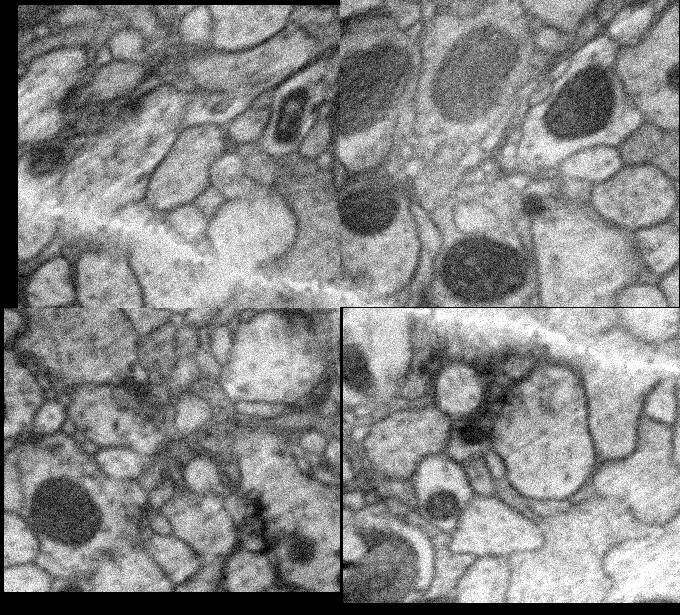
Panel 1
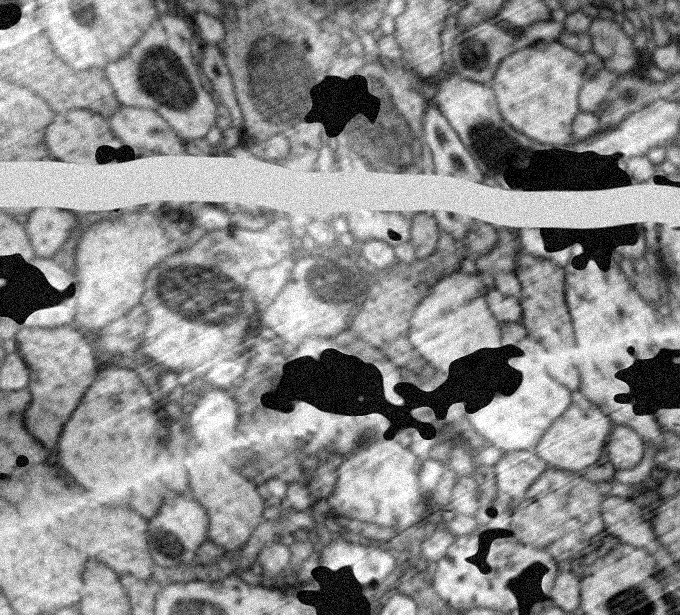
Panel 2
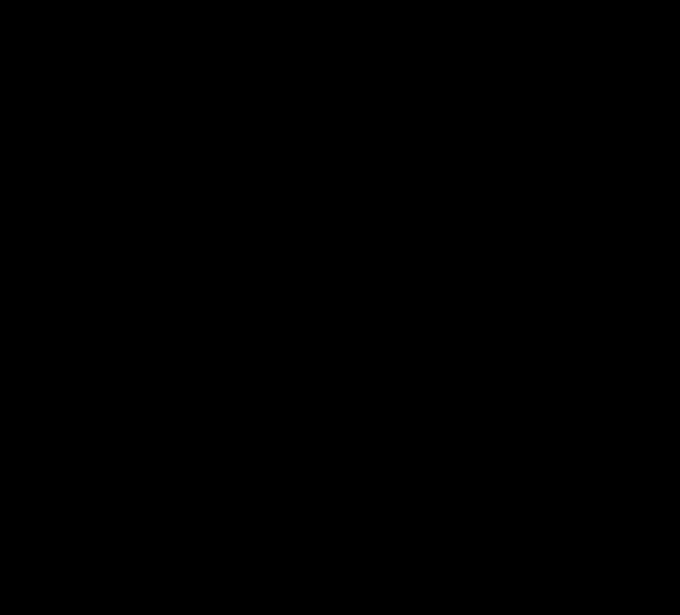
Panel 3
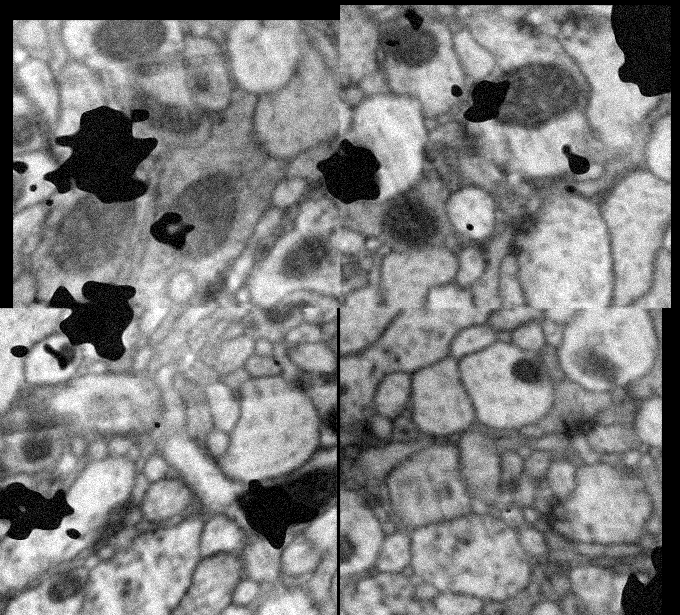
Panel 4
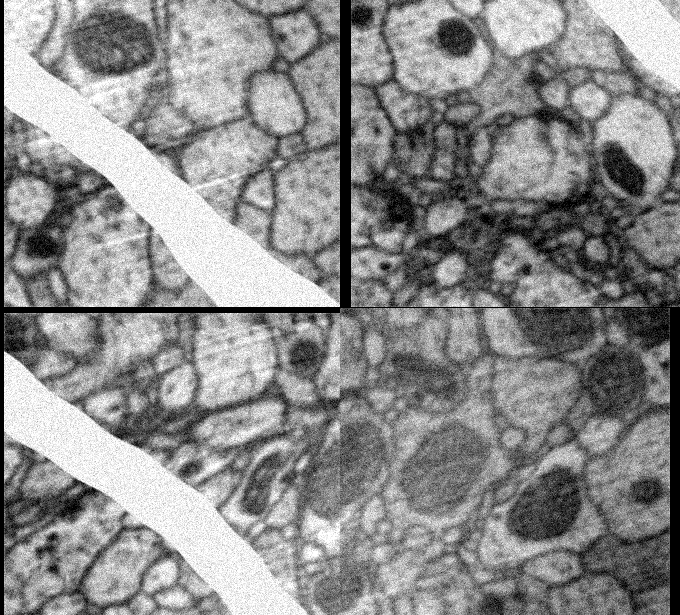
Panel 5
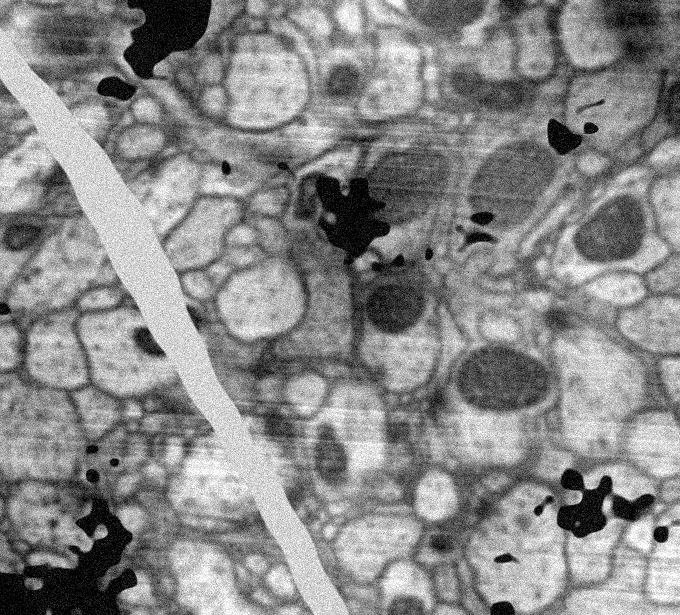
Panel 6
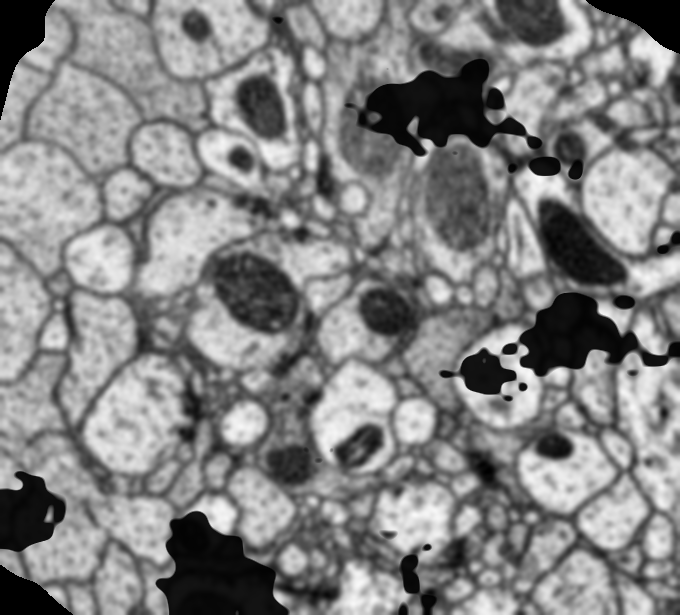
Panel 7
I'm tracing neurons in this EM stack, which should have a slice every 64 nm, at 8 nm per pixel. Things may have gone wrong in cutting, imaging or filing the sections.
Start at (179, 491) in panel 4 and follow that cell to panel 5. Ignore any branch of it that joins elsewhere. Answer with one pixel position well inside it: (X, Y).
(45, 479)

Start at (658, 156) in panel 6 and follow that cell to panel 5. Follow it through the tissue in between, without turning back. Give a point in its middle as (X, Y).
(598, 434)

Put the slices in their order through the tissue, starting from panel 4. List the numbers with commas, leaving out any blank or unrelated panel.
4, 7, 2, 6, 1, 5

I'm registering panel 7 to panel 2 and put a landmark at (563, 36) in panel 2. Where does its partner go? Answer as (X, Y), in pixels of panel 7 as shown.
(658, 145)

